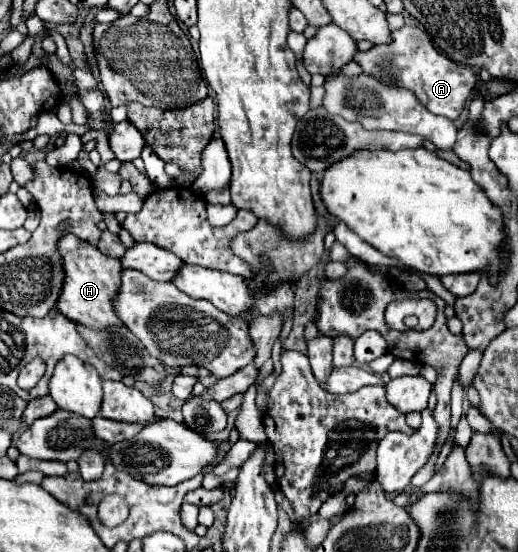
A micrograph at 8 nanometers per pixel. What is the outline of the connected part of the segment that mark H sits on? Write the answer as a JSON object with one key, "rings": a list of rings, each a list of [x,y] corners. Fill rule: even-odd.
{"rings":[[[67,233],[59,239],[57,251],[63,259],[63,273],[65,273],[63,291],[59,295],[57,309],[67,319],[83,323],[83,325],[93,327],[93,329],[105,329],[107,325],[121,325],[119,317],[113,311],[113,305],[111,305],[111,299],[119,287],[121,263],[117,263],[115,257],[101,253],[89,241],[81,241],[73,233]]]}

